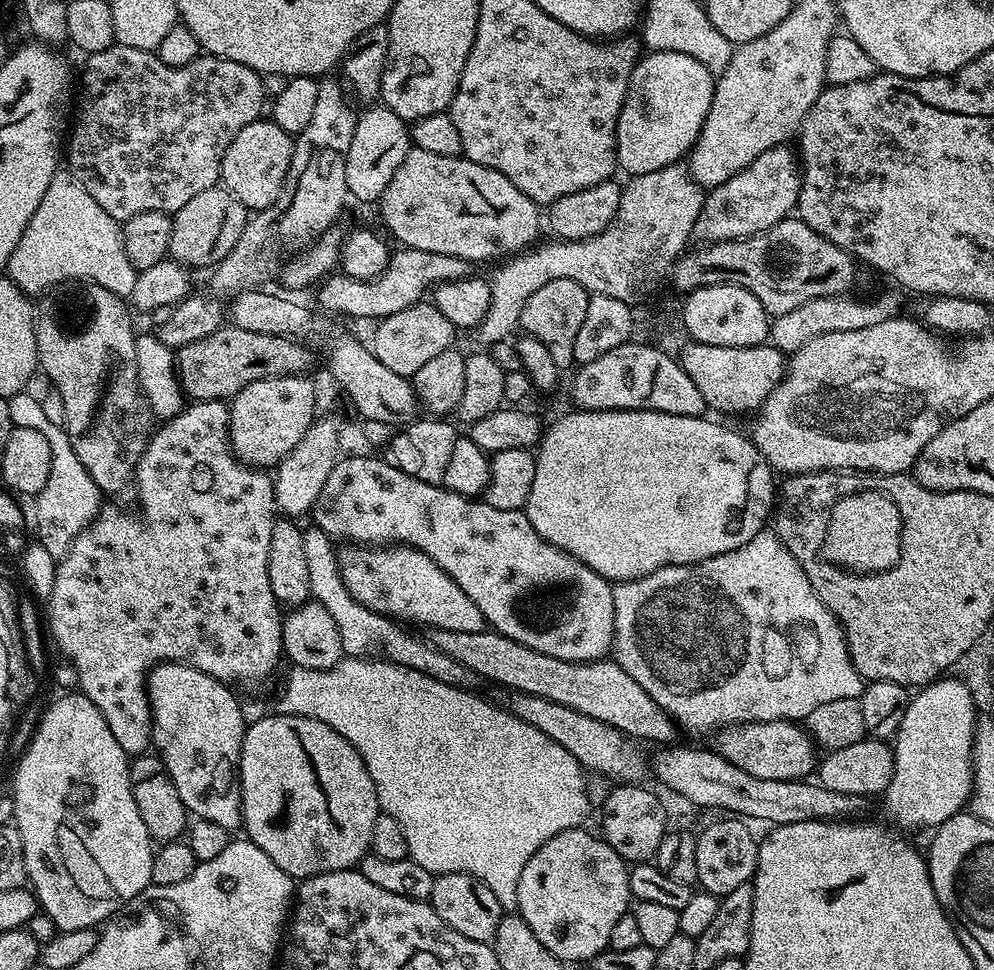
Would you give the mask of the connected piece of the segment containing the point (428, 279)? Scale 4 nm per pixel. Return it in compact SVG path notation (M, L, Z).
M397 247L389 255L386 270L373 280L355 280L343 274L332 274L319 285L319 307L325 313L340 316L357 316L360 320L379 322L385 316L398 314L410 306L421 303L439 284L458 282L473 275L473 261L466 258L454 258L454 254L430 254L430 250L414 250Z

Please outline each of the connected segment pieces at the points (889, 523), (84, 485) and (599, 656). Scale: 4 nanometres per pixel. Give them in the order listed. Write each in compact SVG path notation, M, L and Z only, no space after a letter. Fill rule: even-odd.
M855 492L853 496L843 496L834 506L834 510L828 519L828 538L822 549L825 560L831 560L833 564L839 564L841 568L855 570L864 574L875 569L880 556L897 555L900 547L900 514L886 499L882 492Z
M23 390L7 399L13 427L37 430L50 443L51 466L49 481L36 497L36 540L55 560L68 552L74 538L90 521L96 519L102 507L102 493L78 458L67 429L50 421L43 413L41 399Z
M346 456L337 459L336 465L330 470L330 478L326 478L326 482L322 486L322 494L318 494L316 504L312 507L310 513L311 519L319 528L326 530L326 534L332 537L333 541L341 542L340 540L346 540L342 542L351 541L353 545L359 546L408 545L424 552L473 600L474 604L478 606L478 609L484 615L487 623L495 631L500 632L514 642L522 642L522 646L530 646L547 656L553 656L559 660L587 662L605 659L613 651L613 585L606 578L602 578L602 574L590 570L590 566L586 566L578 558L574 558L568 552L563 552L558 545L550 543L549 540L543 540L534 530L534 526L530 526L527 511L498 510L494 506L487 504L483 499L463 496L460 493L451 492L450 489L439 488L437 485L431 485L430 482L422 481L412 472L404 472L400 468L390 466L383 458L371 460L368 456Z

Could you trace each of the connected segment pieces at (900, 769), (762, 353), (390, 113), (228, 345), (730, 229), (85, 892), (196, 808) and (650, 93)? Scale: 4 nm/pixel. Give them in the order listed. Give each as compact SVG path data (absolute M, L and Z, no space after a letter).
M944 676L924 685L909 699L905 717L892 740L895 754L894 775L890 786L882 794L882 801L884 800L884 808L889 818L896 825L908 830L935 829L955 816L971 799L972 744L978 722L978 709L966 683L960 678L950 677Z
M688 342L678 359L686 374L690 374L694 386L701 391L705 405L716 412L755 413L778 386L786 371L785 353L779 352L768 342L749 348Z
M383 106L368 108L356 117L354 138L350 141L350 154L346 154L346 186L353 201L361 200L364 204L375 205L384 195L394 170L402 166L410 147L410 128L394 110Z
M222 326L214 330L214 334L206 334L206 338L198 338L198 342L190 342L190 346L182 346L175 353L175 364L180 389L189 401L222 400L228 402L233 396L246 390L250 382L258 382L262 378L274 378L275 376L299 376L311 373L312 356L314 360L313 349L305 348L295 340L287 340L285 336L254 334L250 330Z
M779 144L766 150L766 154L758 154L758 158L754 158L750 166L738 170L734 178L726 178L726 182L711 189L704 197L698 222L694 222L693 237L704 244L745 240L785 220L796 207L802 175L799 155L790 149L788 144Z
M79 690L69 691L67 694L58 696L60 697L52 705L49 703L45 707L32 740L29 741L27 748L23 749L21 756L24 757L16 764L16 777L12 780L10 799L14 813L14 827L19 830L24 843L24 861L26 862L30 888L36 893L39 907L53 918L68 916L67 930L82 930L83 928L96 928L103 925L113 914L127 908L128 903L136 895L152 884L150 866L152 865L154 841L146 830L146 822L142 822L142 814L138 814L137 804L134 803L130 757L122 750L122 746L118 746L114 734L110 734L110 726L106 726L106 718L102 718L98 706L94 706L94 702L90 702L90 698L86 698Z
M161 662L146 677L148 704L152 708L152 744L164 763L168 777L178 789L178 798L187 806L195 819L216 822L229 830L241 827L242 798L240 797L240 751L244 741L246 712L236 701L236 696L229 685L215 680L189 664Z
M648 52L641 55L632 71L616 127L616 163L619 171L628 172L629 177L641 176L683 161L696 145L706 122L706 114L710 114L710 102L714 98L715 89L714 73L706 70L702 62L690 58L690 54Z

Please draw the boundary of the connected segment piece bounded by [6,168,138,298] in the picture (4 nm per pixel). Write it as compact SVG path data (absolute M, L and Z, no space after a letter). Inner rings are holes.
M67 168L57 169L50 186L42 196L38 210L34 212L34 217L23 231L18 246L8 259L6 269L11 280L27 294L42 294L58 284L84 281L98 284L121 298L132 294L137 271L125 252L121 225L102 210L102 206L87 194L85 187Z

